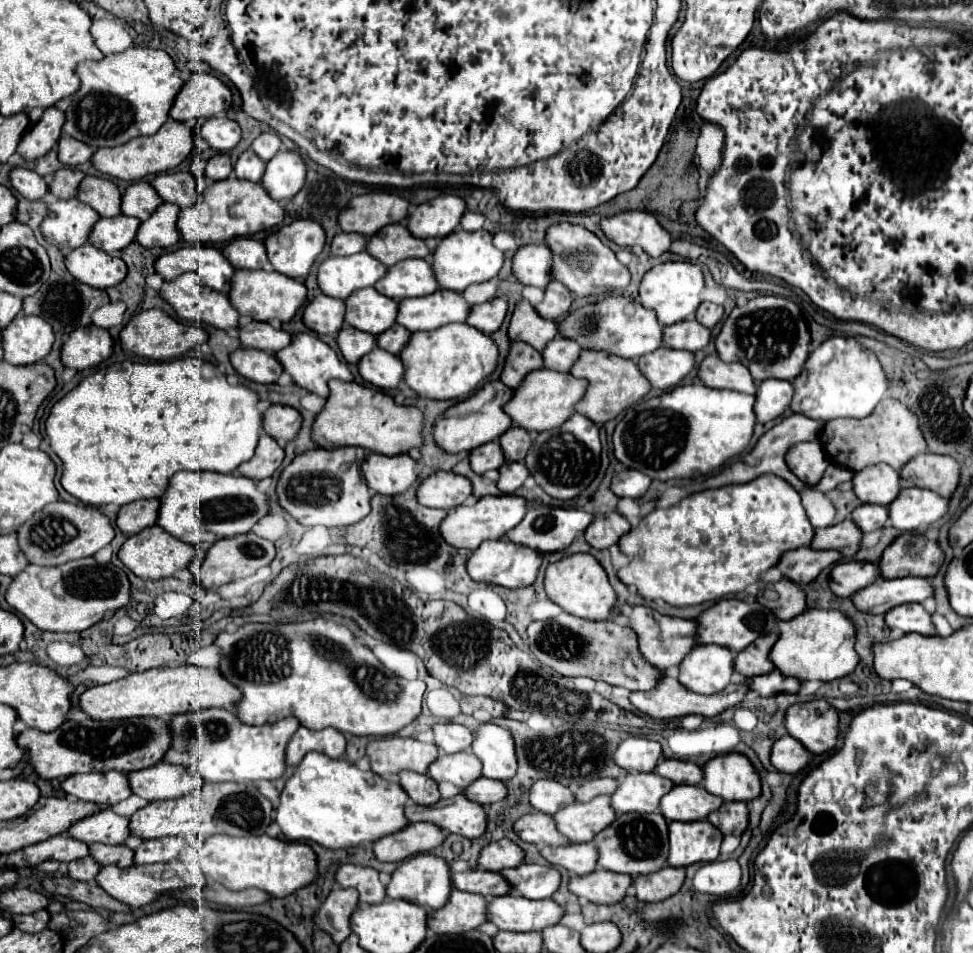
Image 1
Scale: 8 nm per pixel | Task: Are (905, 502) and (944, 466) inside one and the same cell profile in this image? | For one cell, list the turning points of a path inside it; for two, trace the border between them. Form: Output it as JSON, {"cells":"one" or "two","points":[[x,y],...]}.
{"cells":"two","points":[[904,486],[914,486],[919,487],[920,489],[927,489],[931,492],[937,493],[940,497],[949,498]]}

